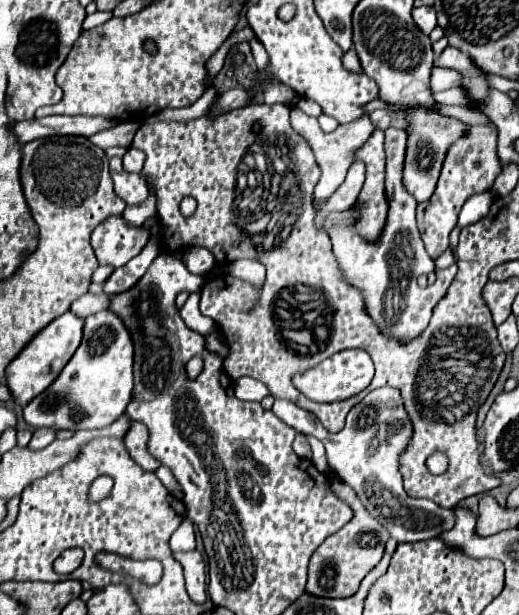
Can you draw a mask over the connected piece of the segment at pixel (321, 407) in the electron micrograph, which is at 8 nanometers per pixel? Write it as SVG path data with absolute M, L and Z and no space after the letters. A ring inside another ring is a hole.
M359 394L351 396L347 400L341 402L331 402L331 404L311 404L309 402L309 410L313 410L315 416L321 418L321 424L329 430L329 432L339 432L339 428L343 428L345 422L345 414L359 402Z

